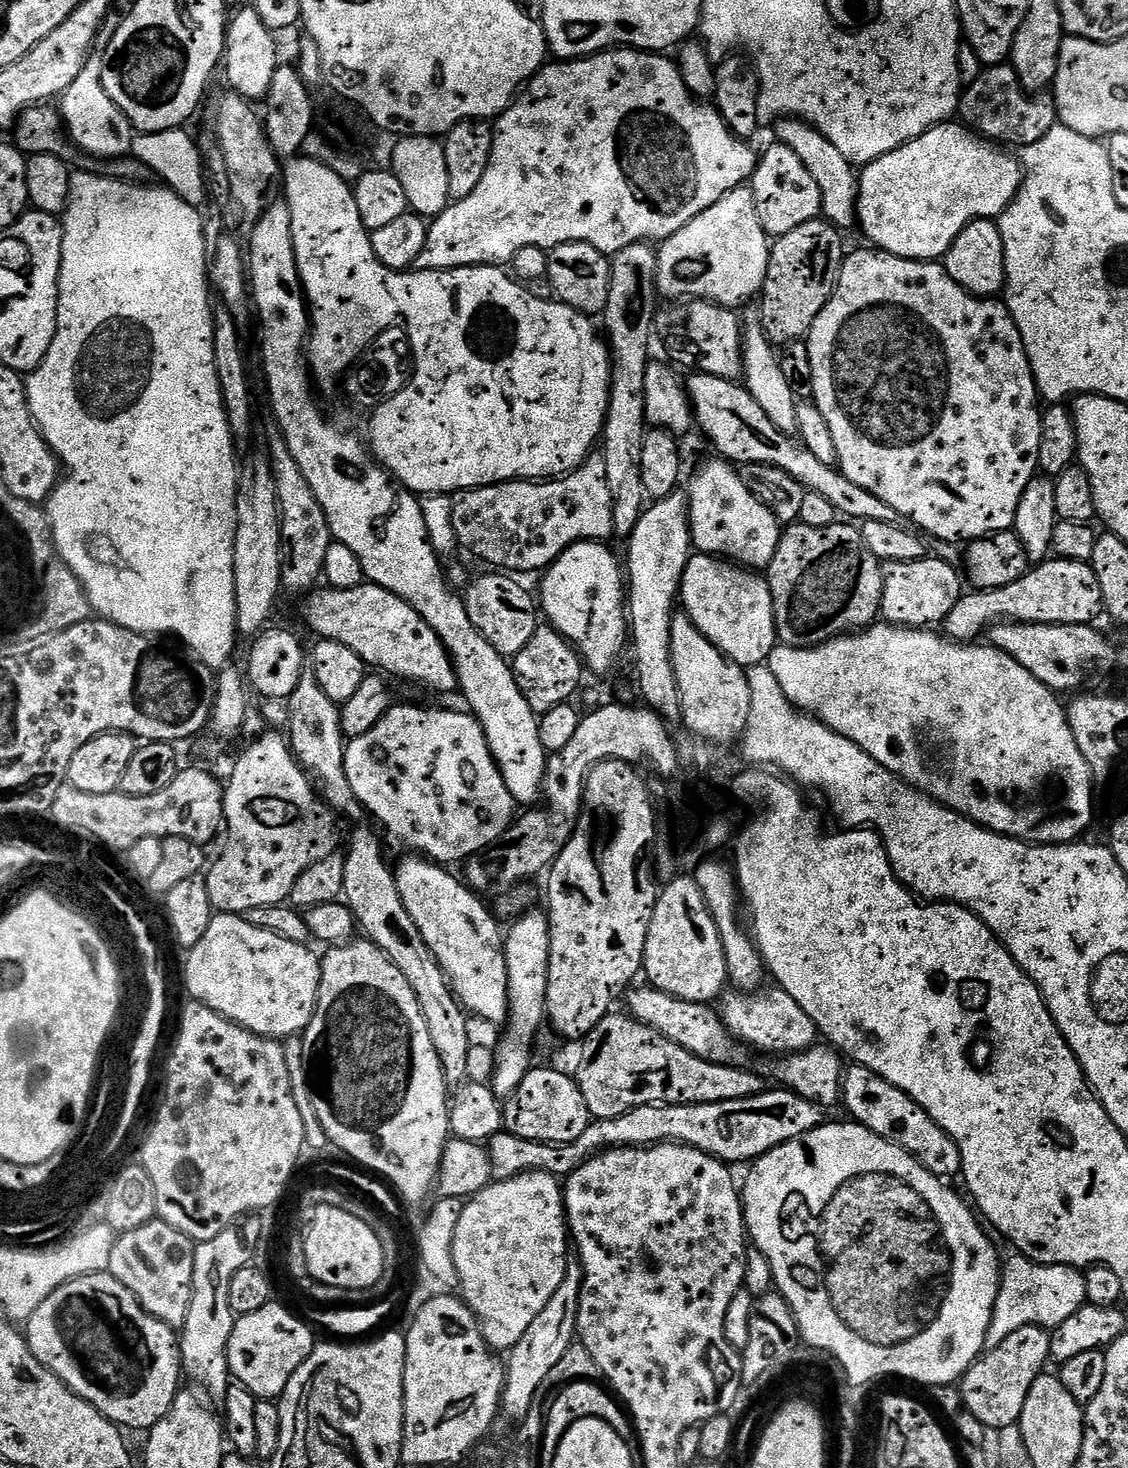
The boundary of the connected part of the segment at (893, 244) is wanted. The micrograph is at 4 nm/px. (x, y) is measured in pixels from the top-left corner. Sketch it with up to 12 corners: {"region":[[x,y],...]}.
{"region":[[963,123],[859,169],[859,231],[939,261],[1024,174]]}

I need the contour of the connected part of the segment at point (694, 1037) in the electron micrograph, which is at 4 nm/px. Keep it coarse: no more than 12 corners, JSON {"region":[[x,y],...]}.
{"region":[[651,986],[627,993],[638,1021],[727,1068],[749,1062],[749,1045],[715,1007]]}

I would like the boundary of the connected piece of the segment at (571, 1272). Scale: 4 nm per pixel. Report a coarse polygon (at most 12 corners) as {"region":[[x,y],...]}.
{"region":[[568,1269],[507,1353],[502,1412],[517,1422],[577,1339],[584,1271]]}

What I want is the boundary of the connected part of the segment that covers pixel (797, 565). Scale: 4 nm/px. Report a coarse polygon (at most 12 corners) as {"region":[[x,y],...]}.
{"region":[[859,527],[781,531],[766,579],[777,641],[816,648],[881,615]]}

